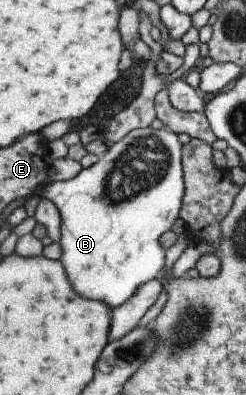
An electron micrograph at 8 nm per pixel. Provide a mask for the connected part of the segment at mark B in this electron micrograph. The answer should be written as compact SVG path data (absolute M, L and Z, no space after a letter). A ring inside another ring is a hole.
M151 127L137 130L133 129L127 132L121 140L113 144L107 144L102 148L102 152L98 155L97 162L87 168L82 168L73 178L64 181L51 181L43 188L41 197L50 200L55 205L55 208L57 208L60 216L60 240L58 243L60 244L61 254L58 260L64 268L67 280L79 296L94 301L101 301L112 310L115 307L119 307L120 304L125 303L127 299L130 299L133 296L133 291L136 291L137 287L162 274L161 267L163 266L163 260L165 260L163 257L163 251L165 249L161 248L159 238L165 231L169 231L169 227L178 217L181 199L184 193L180 159L181 147L182 144L179 143L177 135L167 129L152 129Z

